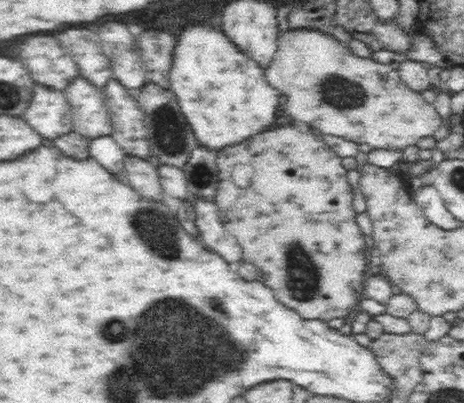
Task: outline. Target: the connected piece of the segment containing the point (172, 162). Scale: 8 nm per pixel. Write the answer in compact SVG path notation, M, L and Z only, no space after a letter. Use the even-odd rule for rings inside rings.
M151 82L144 85L144 88L130 90L129 93L144 111L146 126L148 128L154 126L154 134L158 134L158 138L154 138L154 156L158 158L158 162L164 166L182 169L199 145L194 140L195 137L191 132L190 126L187 126L175 94L170 89L164 90Z

